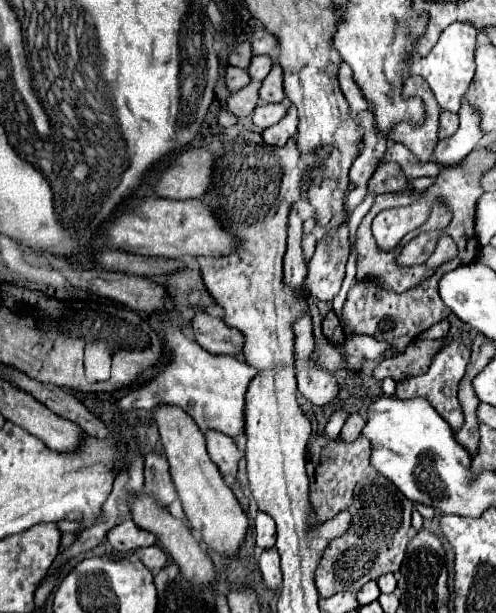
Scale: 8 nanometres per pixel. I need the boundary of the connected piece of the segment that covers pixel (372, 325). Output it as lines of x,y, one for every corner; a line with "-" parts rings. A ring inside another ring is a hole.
433,276
421,286
407,290
403,294
397,294
393,290
383,290
377,282
357,282
351,286
347,302
343,306
343,316
353,332
359,334
371,334
377,338
383,338
387,342
395,342
397,350
405,350
409,342
413,342
423,330
431,328
433,324
441,322
449,316
451,310
443,306
439,298
439,280

